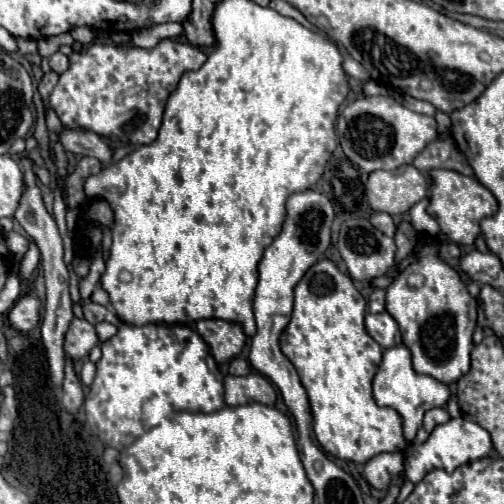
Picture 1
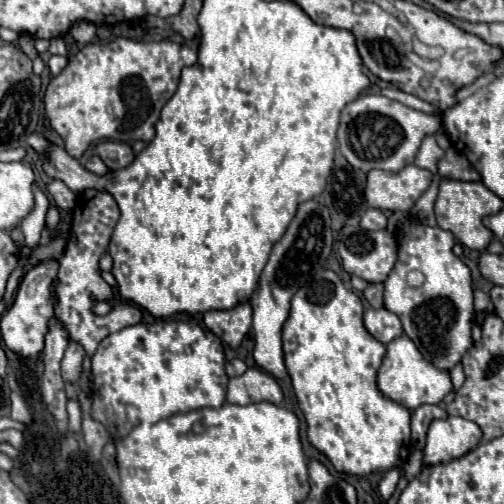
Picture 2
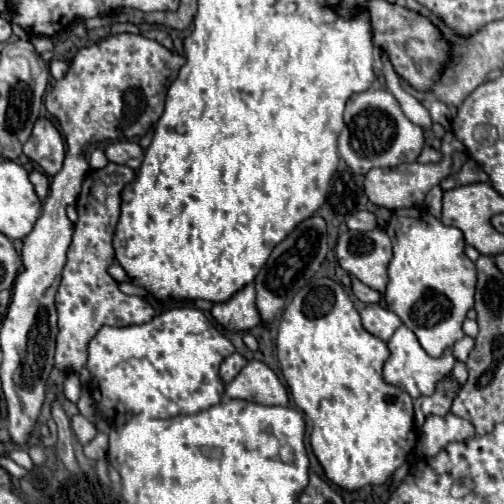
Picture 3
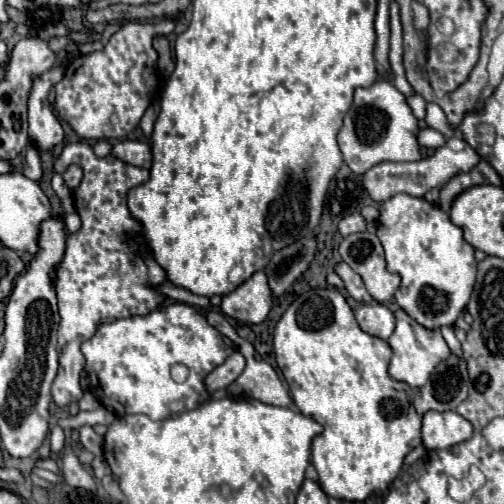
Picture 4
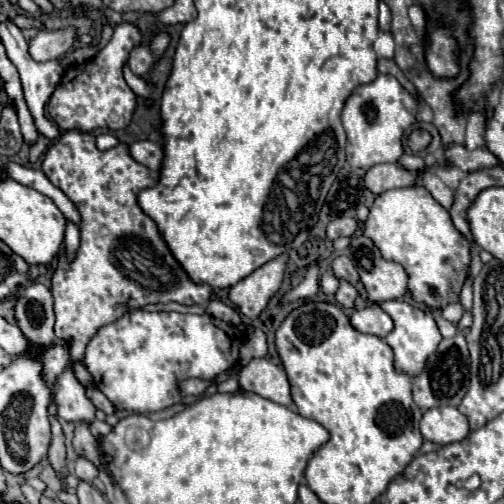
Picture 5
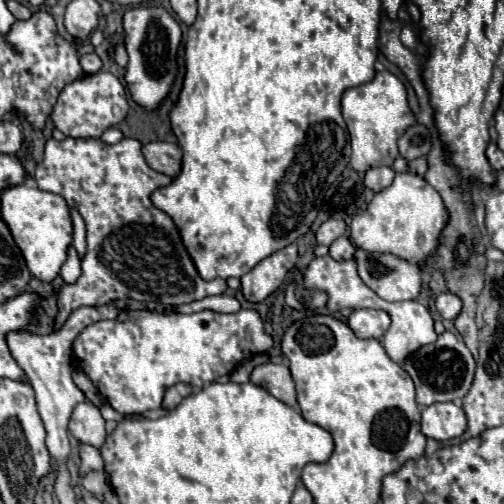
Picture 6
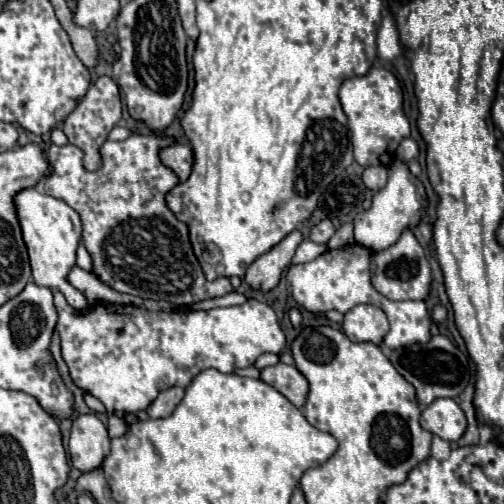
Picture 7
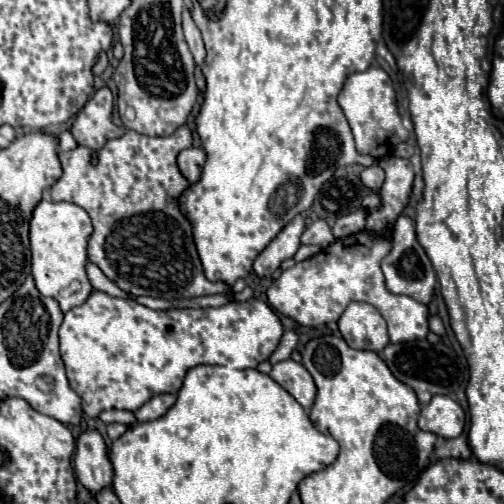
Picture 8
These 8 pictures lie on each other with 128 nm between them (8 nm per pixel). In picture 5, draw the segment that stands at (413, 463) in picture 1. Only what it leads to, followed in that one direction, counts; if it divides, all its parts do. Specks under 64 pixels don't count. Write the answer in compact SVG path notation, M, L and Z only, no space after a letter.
M440 406L424 412L420 420L420 432L424 440L436 442L436 444L452 444L452 442L464 440L470 428L468 428L466 416L458 408Z

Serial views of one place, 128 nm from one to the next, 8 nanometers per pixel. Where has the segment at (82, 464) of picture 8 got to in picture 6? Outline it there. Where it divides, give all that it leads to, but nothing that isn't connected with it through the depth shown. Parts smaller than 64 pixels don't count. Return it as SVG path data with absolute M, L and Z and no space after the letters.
M82 402L74 408L70 418L70 432L80 444L90 444L94 448L102 448L108 436L100 410L90 402Z

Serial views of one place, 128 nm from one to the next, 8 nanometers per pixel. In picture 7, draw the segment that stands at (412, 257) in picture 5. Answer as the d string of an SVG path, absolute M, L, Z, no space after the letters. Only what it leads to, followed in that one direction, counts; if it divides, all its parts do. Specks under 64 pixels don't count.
M394 160L388 166L388 182L382 190L378 190L372 198L372 206L354 218L354 236L358 244L364 244L366 248L380 252L388 246L392 246L404 228L414 228L416 222L420 222L420 210L426 206L426 190L422 182L410 174L406 162Z

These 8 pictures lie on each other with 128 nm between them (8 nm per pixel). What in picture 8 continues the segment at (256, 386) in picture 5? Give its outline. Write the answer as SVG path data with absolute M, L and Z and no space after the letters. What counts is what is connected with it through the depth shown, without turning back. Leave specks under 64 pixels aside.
M292 358L282 360L278 364L272 366L270 376L282 386L286 388L300 404L306 412L310 412L314 398L316 398L316 384L310 376L310 372L304 368L304 364L294 362Z

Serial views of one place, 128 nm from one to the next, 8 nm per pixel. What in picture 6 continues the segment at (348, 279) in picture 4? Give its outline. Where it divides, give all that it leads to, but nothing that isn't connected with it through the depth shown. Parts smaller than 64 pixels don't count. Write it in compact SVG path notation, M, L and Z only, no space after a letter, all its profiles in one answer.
M340 236L330 244L330 256L334 260L350 260L354 256L354 244L346 236Z

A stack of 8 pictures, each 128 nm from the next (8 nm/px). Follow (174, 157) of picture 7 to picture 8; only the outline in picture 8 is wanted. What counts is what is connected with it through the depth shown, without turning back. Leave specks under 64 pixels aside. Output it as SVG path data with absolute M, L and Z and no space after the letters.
M188 148L178 156L178 168L192 184L198 182L204 162L206 162L206 152L202 148Z

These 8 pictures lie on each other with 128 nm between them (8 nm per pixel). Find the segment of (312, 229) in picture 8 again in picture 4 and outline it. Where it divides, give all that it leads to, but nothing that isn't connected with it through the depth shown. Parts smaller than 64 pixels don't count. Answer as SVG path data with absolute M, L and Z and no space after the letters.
M350 214L350 216L342 218L340 224L338 224L338 232L342 236L354 234L354 232L362 232L364 228L366 228L366 222L364 222L364 218L360 214Z

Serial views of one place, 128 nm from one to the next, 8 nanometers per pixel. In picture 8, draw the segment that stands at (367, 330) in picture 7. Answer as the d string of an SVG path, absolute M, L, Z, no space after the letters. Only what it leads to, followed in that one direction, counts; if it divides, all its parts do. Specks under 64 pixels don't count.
M350 302L338 320L338 328L346 344L356 350L370 348L372 352L382 352L388 344L384 318L372 304L366 302Z

